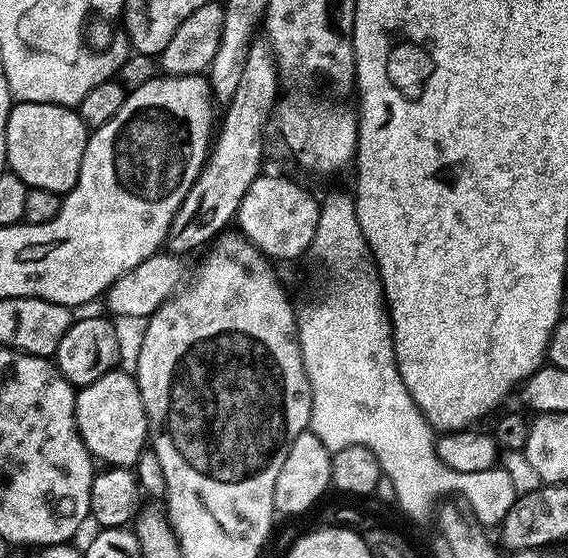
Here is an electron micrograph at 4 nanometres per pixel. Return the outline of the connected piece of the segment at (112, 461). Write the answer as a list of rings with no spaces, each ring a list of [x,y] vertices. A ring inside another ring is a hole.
[[[123,368],[111,370],[105,376],[93,380],[93,384],[78,387],[75,395],[75,419],[81,440],[85,448],[91,454],[92,459],[99,458],[111,468],[131,468],[138,462],[139,457],[149,446],[149,427],[147,424],[147,413],[145,404],[141,400],[139,385],[135,383],[134,377],[127,374]]]

